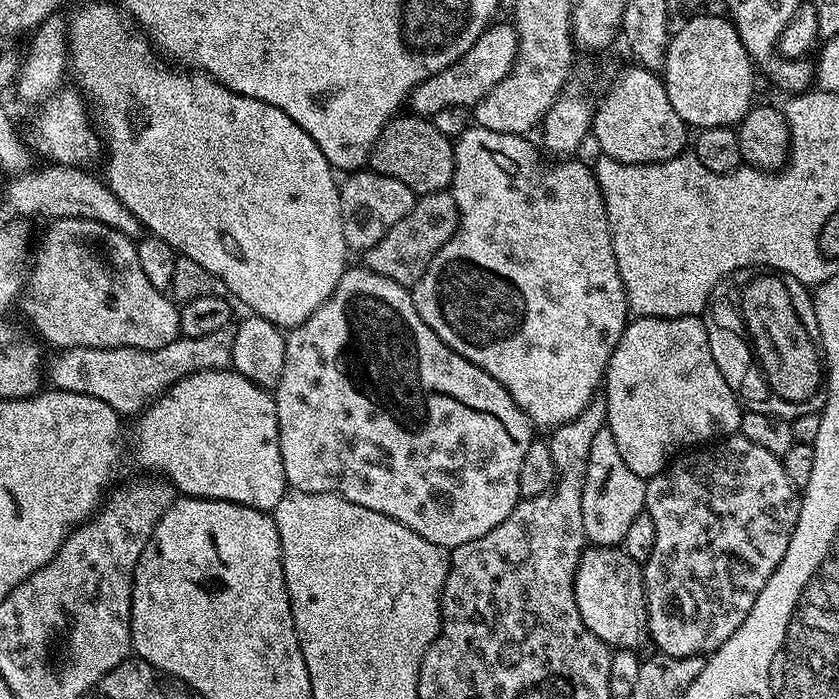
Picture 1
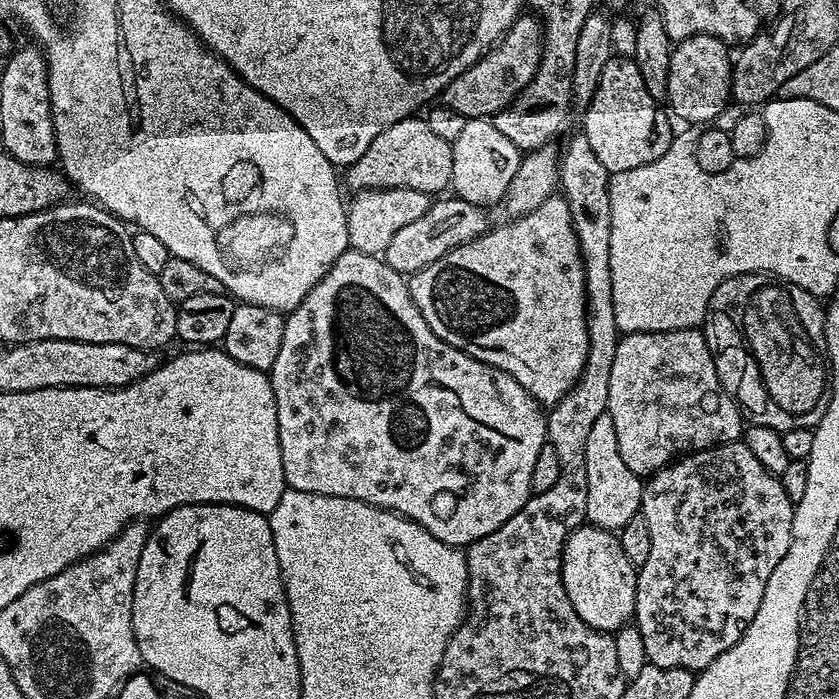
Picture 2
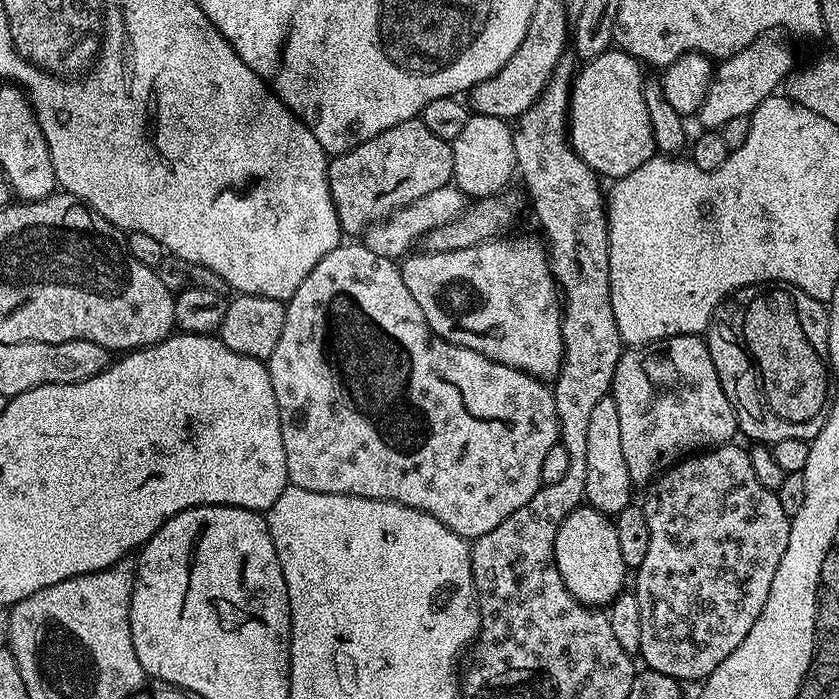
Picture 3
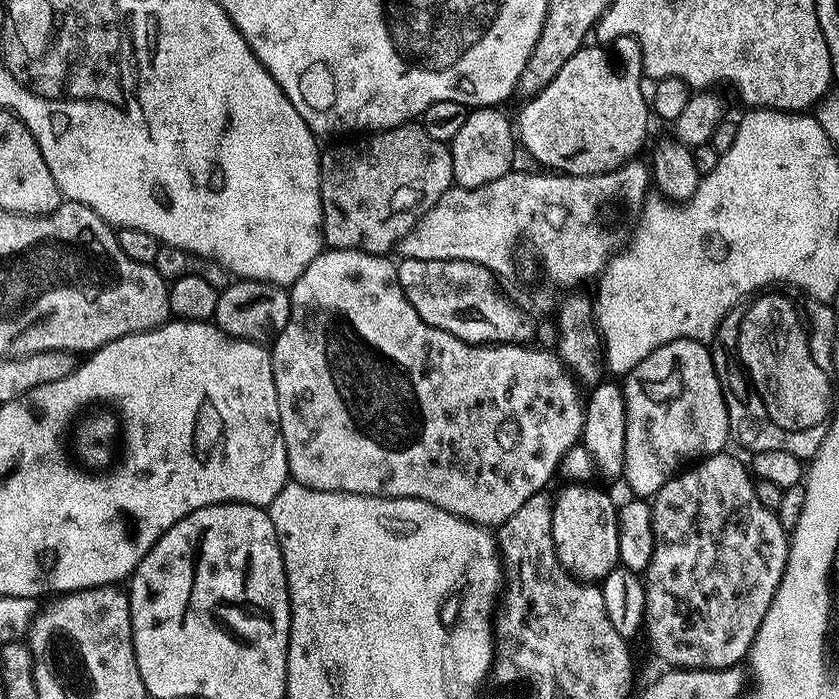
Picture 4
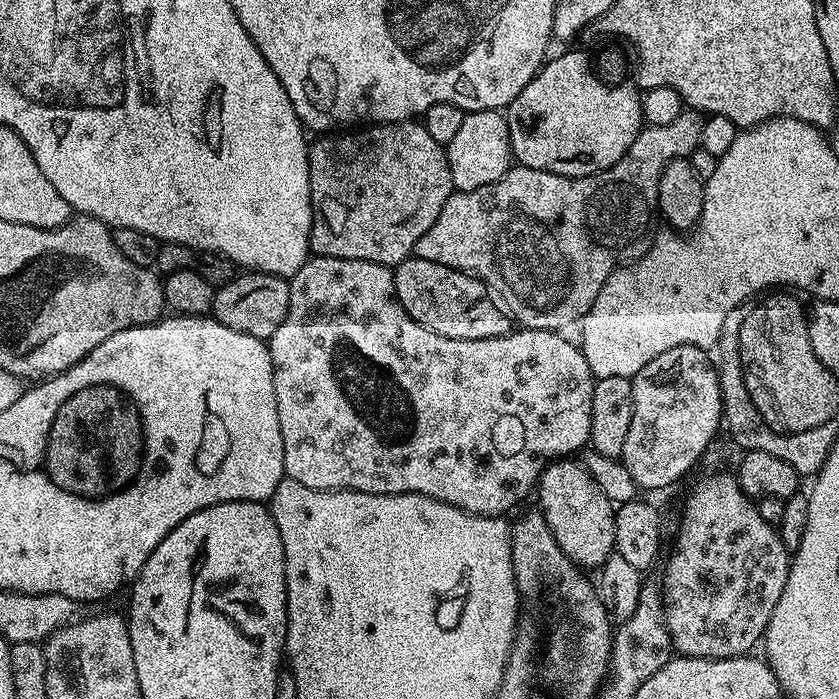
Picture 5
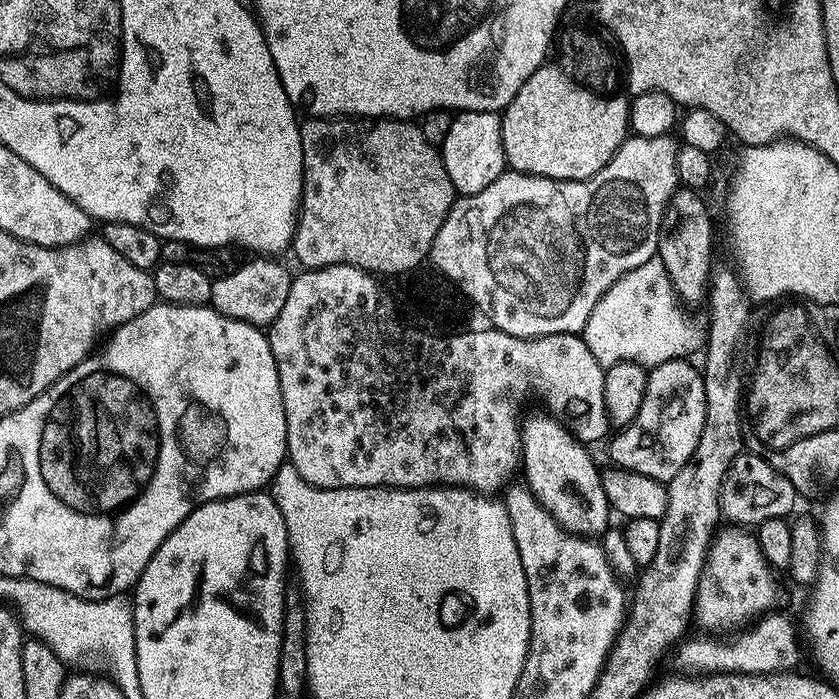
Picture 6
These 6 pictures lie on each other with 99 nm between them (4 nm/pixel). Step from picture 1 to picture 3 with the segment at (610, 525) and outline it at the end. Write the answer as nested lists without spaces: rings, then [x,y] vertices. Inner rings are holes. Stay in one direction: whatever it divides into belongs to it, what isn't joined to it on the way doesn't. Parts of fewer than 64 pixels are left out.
[[[611,394],[604,396],[602,402],[594,405],[588,426],[584,499],[589,508],[615,514],[622,511],[627,504],[633,503],[634,485],[630,478],[630,470],[626,470],[626,457],[622,454],[622,429],[618,423],[618,406]]]

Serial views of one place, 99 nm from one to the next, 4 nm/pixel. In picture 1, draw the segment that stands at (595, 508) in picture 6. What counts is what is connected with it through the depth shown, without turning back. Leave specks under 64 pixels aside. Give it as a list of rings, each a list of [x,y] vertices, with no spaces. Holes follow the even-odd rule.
[[[585,547],[584,552],[580,556],[580,561],[578,562],[574,594],[576,595],[576,601],[578,602],[578,610],[582,614],[582,622],[601,640],[602,643],[607,644],[609,648],[613,650],[636,650],[639,649],[639,644],[642,643],[643,640],[646,640],[646,637],[648,636],[648,611],[646,610],[646,594],[644,593],[644,569],[638,562],[634,562],[634,558],[630,558],[630,554],[624,552],[623,547]]]

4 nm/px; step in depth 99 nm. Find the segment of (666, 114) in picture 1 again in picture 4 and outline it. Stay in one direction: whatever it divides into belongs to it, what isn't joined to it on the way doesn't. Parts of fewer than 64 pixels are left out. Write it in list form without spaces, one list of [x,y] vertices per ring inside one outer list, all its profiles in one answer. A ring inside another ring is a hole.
[[[621,36],[615,45],[616,64],[608,57],[609,49],[604,46],[583,46],[551,82],[536,96],[527,101],[528,104],[520,112],[514,124],[520,127],[520,140],[524,148],[545,169],[566,176],[597,176],[603,172],[612,172],[622,168],[630,160],[641,154],[640,147],[648,136],[648,116],[650,104],[646,92],[640,89],[640,80],[644,76],[644,64],[638,42],[630,36]]]

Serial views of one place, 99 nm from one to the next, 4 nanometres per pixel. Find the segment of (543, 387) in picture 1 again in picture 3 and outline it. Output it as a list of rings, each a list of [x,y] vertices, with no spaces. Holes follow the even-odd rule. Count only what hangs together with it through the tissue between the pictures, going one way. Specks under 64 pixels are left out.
[[[469,115],[466,127],[458,138],[451,140],[454,154],[452,179],[468,198],[483,198],[505,191],[508,179],[516,172],[516,159],[512,149],[512,133],[507,119]],[[497,238],[462,250],[420,250],[403,257],[400,273],[402,282],[406,282],[406,290],[410,290],[414,302],[418,302],[434,335],[548,382],[555,378],[564,365],[560,321],[562,297],[556,287],[556,281],[552,278],[552,269],[548,266],[548,253],[542,247],[541,241],[537,240],[530,241],[528,248],[515,248],[512,244],[503,244],[503,239]]]

